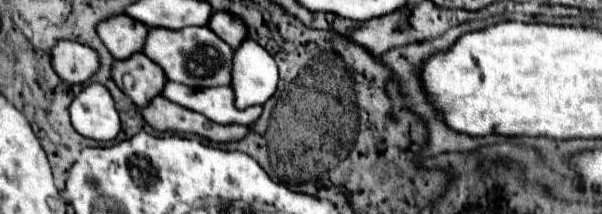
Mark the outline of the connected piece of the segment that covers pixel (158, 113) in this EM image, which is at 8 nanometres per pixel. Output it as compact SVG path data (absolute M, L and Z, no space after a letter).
M161 96L153 98L145 108L141 108L141 116L145 122L159 130L159 132L185 132L185 134L195 134L199 138L223 144L223 142L233 142L241 140L249 128L239 126L239 124L229 124L221 126L215 122L209 122L205 116L191 112L183 106L177 106Z

